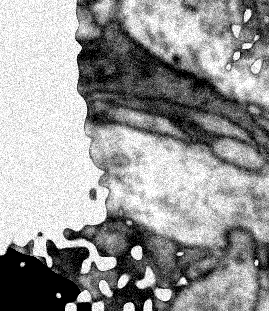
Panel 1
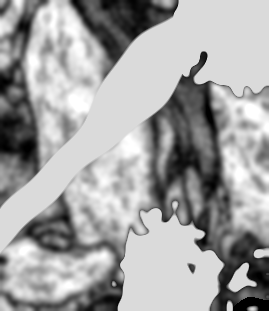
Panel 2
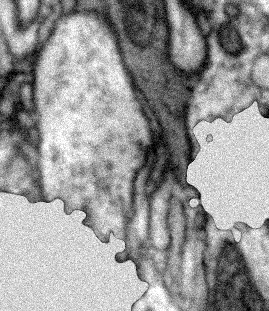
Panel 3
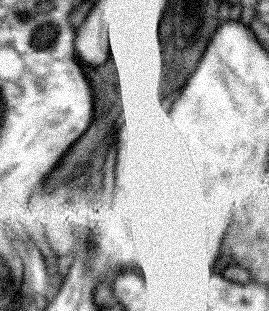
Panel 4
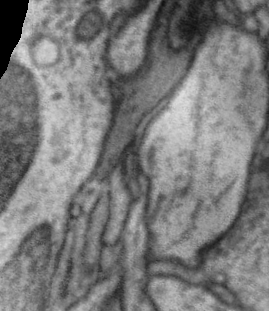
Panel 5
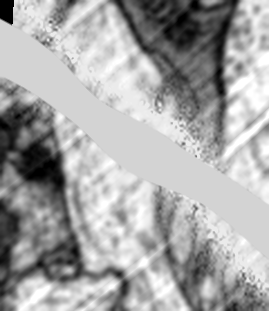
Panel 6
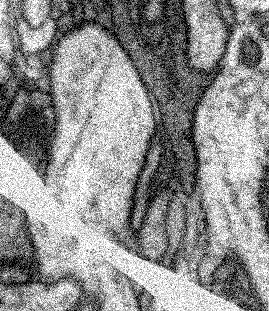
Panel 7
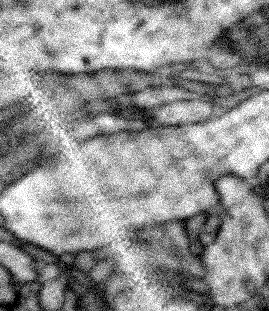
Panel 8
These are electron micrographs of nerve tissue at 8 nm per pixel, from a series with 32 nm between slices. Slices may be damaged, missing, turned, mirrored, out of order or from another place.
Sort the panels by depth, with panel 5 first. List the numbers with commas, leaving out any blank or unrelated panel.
5, 3, 4, 7, 6, 2, 8, 1

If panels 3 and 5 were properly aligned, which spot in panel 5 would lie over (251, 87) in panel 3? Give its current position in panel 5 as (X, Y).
(55, 69)

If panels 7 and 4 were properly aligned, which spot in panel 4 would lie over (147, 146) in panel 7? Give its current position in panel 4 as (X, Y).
(120, 151)

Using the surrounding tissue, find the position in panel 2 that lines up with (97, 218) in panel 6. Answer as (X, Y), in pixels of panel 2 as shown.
(94, 189)

